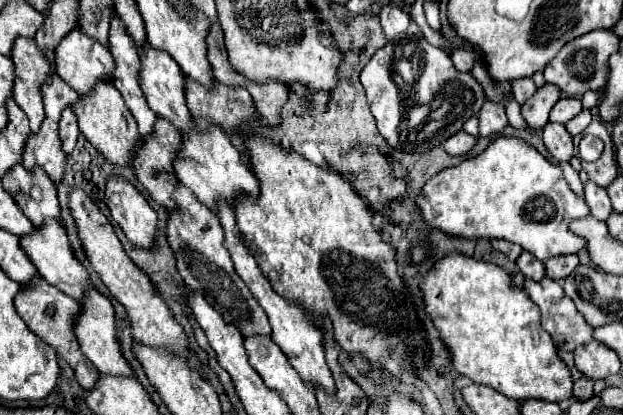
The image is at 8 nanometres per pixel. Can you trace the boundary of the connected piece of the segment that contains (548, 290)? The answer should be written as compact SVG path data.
M542 278L540 282L526 280L524 282L524 290L528 292L530 300L540 308L542 326L552 336L552 340L554 340L554 344L558 348L564 348L564 350L572 352L574 348L594 340L594 336L592 336L594 328L584 320L584 316L580 316L580 312L576 312L576 306L572 304L572 300L568 300L568 296L564 294L562 286L556 280L552 280L552 278Z

